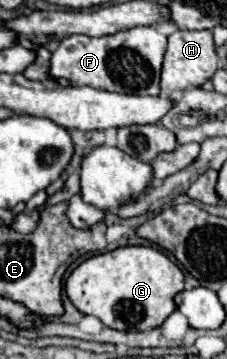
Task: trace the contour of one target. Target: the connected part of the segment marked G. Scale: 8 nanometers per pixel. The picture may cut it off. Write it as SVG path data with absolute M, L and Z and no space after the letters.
M124 246L84 260L64 286L70 302L114 330L158 328L174 310L174 296L184 290L182 270L152 246Z

